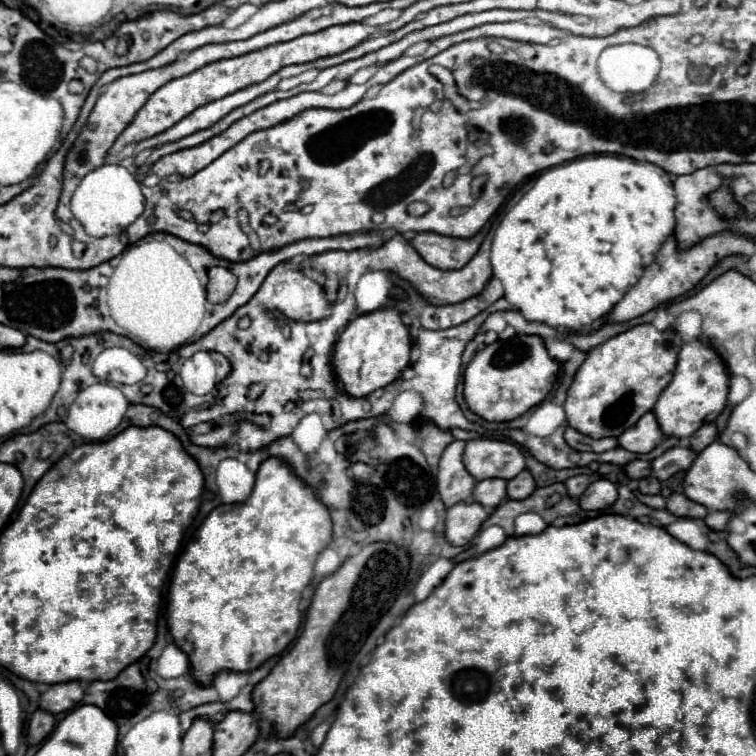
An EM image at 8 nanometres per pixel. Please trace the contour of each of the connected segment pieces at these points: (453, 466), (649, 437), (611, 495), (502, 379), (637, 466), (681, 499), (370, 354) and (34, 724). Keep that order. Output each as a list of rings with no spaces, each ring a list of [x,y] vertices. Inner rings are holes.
[[[452,441],[440,457],[438,493],[446,507],[466,501],[478,483],[462,463],[464,447],[466,447],[466,441]]]
[[[648,411],[644,417],[640,417],[640,421],[636,425],[632,425],[630,429],[626,429],[618,441],[620,447],[632,451],[632,453],[650,453],[660,439],[664,437],[654,411]]]
[[[596,479],[594,483],[588,485],[588,489],[580,495],[580,507],[584,511],[594,511],[594,509],[606,509],[618,499],[618,489],[612,481],[608,479]]]
[[[538,335],[494,341],[480,349],[464,371],[464,397],[468,407],[486,421],[512,421],[542,403],[552,391],[560,371],[560,361],[548,355],[544,339]]]
[[[636,459],[636,461],[632,461],[632,463],[626,465],[626,473],[632,479],[642,479],[642,477],[648,477],[652,473],[652,465],[650,465],[650,461]]]
[[[672,493],[668,497],[668,507],[666,509],[672,515],[678,515],[678,517],[690,517],[690,501],[682,493]]]
[[[392,305],[354,317],[342,331],[334,347],[334,373],[344,383],[352,397],[368,397],[368,393],[382,389],[396,381],[410,363],[412,337],[410,327],[402,321],[402,313]]]
[[[38,709],[30,717],[30,723],[28,723],[28,743],[30,745],[36,745],[42,739],[46,739],[46,735],[54,729],[54,723],[56,723],[56,719],[54,719],[52,713]]]

